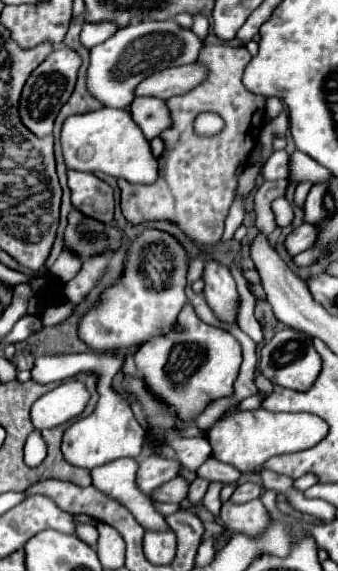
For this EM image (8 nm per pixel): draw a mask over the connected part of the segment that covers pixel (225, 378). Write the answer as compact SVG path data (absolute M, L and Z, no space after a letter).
M184 305L178 323L182 333L174 331L170 337L151 339L139 348L134 361L152 393L172 405L182 419L196 419L212 399L232 395L232 383L236 381L242 363L242 351L240 343L228 331L206 325L192 305Z

